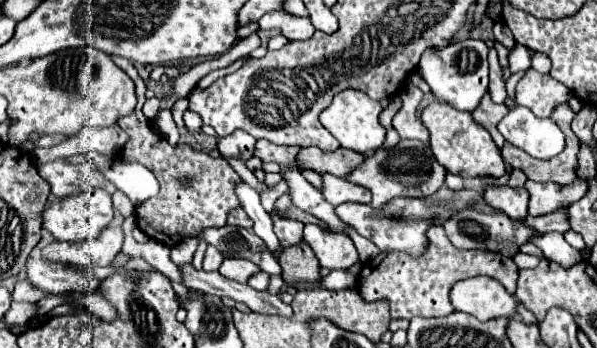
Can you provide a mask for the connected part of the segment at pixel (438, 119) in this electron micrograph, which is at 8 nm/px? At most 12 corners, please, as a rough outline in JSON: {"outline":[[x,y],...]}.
{"outline":[[448,103],[424,107],[430,149],[460,177],[502,177],[490,133]]}

